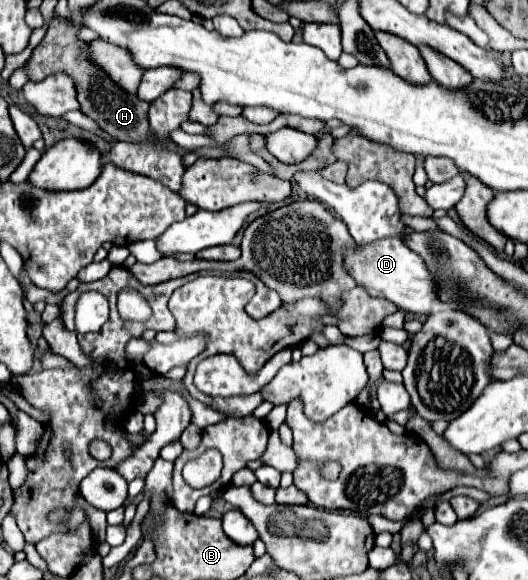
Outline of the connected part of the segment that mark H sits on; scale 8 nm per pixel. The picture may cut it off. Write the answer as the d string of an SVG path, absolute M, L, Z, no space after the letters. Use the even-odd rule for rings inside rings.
M53 18L43 42L33 50L33 56L29 60L27 72L29 80L43 80L45 76L53 72L65 72L75 80L77 94L79 94L79 104L81 112L93 118L105 132L109 132L115 140L149 140L149 122L147 122L147 110L149 102L141 102L135 94L127 94L121 88L117 88L101 68L97 68L91 60L85 58L83 50L85 44L77 40L77 30L81 24L75 22L65 22L59 18Z

